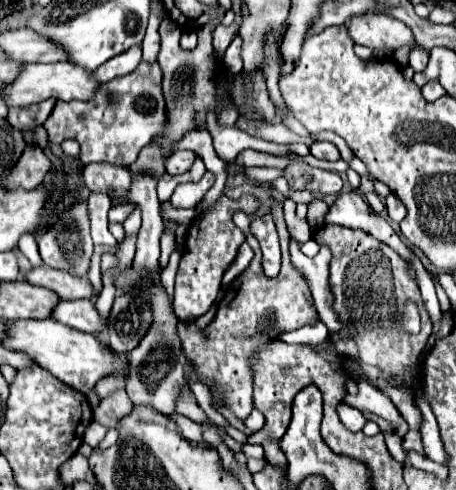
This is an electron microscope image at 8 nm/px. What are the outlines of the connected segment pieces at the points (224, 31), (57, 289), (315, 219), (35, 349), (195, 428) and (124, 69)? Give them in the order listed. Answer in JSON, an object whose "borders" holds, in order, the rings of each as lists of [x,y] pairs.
{"borders":[[[[234,23],[228,25],[228,27],[218,25],[218,27],[214,29],[214,33],[212,33],[213,48],[216,49],[216,51],[226,51],[226,47],[228,47],[230,41],[234,39],[234,35],[236,35],[236,25],[234,25]]],[[[40,265],[40,267],[32,267],[26,275],[26,281],[32,285],[40,285],[46,287],[50,291],[54,291],[60,299],[88,299],[92,297],[92,285],[90,281],[84,277],[72,277],[60,269],[52,269],[48,265]]],[[[316,197],[316,199],[308,205],[308,223],[310,223],[310,227],[322,225],[326,213],[328,213],[328,205],[326,205],[322,199]]],[[[24,319],[24,321],[8,321],[12,329],[8,329],[8,341],[4,341],[2,347],[16,349],[32,357],[36,365],[50,371],[54,377],[58,377],[62,383],[78,389],[80,393],[86,393],[96,385],[96,381],[110,373],[126,373],[126,359],[118,357],[112,349],[102,347],[102,343],[90,335],[76,329],[70,329],[56,319]]],[[[170,415],[174,421],[176,421],[176,425],[182,429],[182,435],[188,439],[188,441],[194,441],[194,443],[198,443],[198,445],[202,445],[202,447],[206,447],[206,449],[212,449],[212,445],[208,445],[206,441],[204,441],[204,437],[202,437],[202,427],[198,425],[198,423],[194,423],[194,421],[190,421],[190,419],[186,419],[186,417],[180,417],[180,415]]],[[[136,45],[128,49],[128,53],[120,53],[120,57],[112,57],[112,61],[106,61],[104,65],[100,65],[100,69],[94,71],[94,77],[100,83],[108,83],[114,77],[132,73],[138,67],[140,59],[142,59],[142,49]]]]}

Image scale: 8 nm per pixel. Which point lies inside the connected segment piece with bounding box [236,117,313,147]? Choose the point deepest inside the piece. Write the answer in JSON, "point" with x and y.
{"point":[277,133]}

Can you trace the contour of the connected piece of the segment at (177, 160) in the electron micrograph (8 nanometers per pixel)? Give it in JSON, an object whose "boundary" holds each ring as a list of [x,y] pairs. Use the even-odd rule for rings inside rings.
{"boundary":[[[174,151],[172,155],[168,155],[168,161],[164,163],[166,173],[170,173],[170,175],[184,173],[184,171],[188,171],[192,167],[194,159],[196,159],[194,151]]]}

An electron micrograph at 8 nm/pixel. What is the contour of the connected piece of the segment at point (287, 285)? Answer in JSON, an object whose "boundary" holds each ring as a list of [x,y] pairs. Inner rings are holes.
{"boundary":[[[252,185],[226,189],[224,193],[234,201],[238,201],[244,193],[250,193],[260,203],[258,215],[264,215],[268,211],[274,215],[274,223],[278,227],[280,245],[282,245],[282,271],[274,279],[264,277],[262,267],[260,267],[260,261],[262,261],[260,245],[254,239],[254,235],[250,233],[250,221],[254,215],[248,215],[244,211],[236,211],[232,215],[232,221],[246,235],[246,243],[252,247],[254,259],[248,265],[248,269],[226,289],[226,295],[218,305],[218,311],[222,315],[216,315],[214,321],[206,329],[200,329],[194,321],[178,321],[178,337],[182,343],[182,353],[188,357],[190,365],[196,369],[200,379],[210,387],[212,407],[218,409],[216,399],[220,399],[240,421],[244,421],[252,411],[250,367],[248,367],[250,351],[260,341],[272,341],[284,331],[294,331],[294,329],[300,329],[304,325],[314,325],[318,321],[318,313],[316,313],[316,307],[312,303],[308,281],[304,281],[304,275],[290,261],[290,253],[288,253],[290,235],[288,235],[284,215],[282,215],[284,197],[276,189],[264,191],[264,189],[256,189]],[[270,197],[276,199],[274,205],[270,205]]]}

